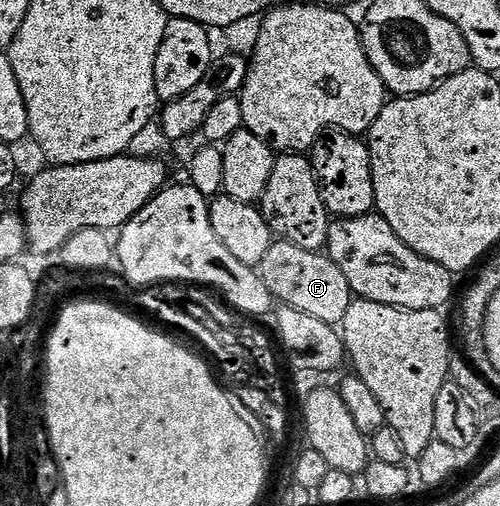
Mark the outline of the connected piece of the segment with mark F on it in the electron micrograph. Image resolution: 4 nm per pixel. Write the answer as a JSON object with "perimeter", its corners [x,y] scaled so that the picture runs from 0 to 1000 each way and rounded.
{"perimeter":[[[550,472],[530,500],[530,512],[516,524],[514,538],[558,603],[610,615],[610,623],[626,623],[626,630],[642,630],[642,638],[684,644],[706,581],[690,543],[682,543],[682,528],[674,528],[674,520],[666,520],[652,498],[610,496],[610,488]]]}

